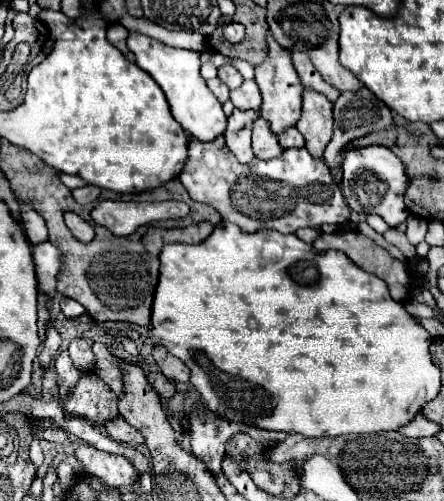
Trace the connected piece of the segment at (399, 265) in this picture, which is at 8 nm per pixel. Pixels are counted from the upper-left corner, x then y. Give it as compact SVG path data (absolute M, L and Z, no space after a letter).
M344 231L344 233L322 233L316 243L314 243L314 249L316 251L328 251L328 249L340 249L344 251L358 267L362 267L364 271L368 273L374 273L378 275L380 279L384 279L388 283L388 289L390 289L390 295L394 297L394 301L398 303L404 303L410 299L410 285L414 285L414 277L410 275L408 271L408 265L394 259L386 249L378 247L374 241L370 241L368 237L364 237L362 233L358 231Z

